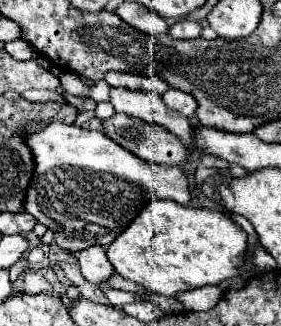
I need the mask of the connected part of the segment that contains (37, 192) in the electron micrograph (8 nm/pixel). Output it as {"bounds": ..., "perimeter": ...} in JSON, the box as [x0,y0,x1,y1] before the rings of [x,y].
{"bounds":[25,123,191,253],"perimeter":[[[51,123],[29,135],[27,145],[35,157],[35,177],[31,189],[27,189],[25,211],[53,229],[55,243],[61,249],[79,253],[91,245],[111,245],[153,199],[173,199],[181,205],[191,201],[185,169],[143,161],[105,133]]]}

